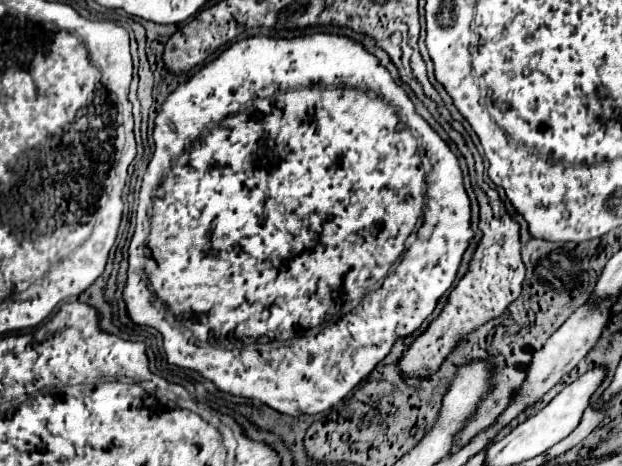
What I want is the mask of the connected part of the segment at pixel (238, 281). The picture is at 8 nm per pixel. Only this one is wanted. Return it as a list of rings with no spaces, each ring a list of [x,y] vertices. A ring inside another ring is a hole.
[[[315,32],[299,38],[265,34],[239,38],[165,98],[155,118],[153,140],[155,152],[142,178],[135,231],[128,248],[129,268],[123,290],[127,314],[135,324],[153,326],[161,332],[169,364],[197,372],[225,394],[259,400],[287,416],[329,411],[341,402],[341,396],[351,396],[357,384],[391,352],[395,342],[411,336],[431,316],[437,300],[451,288],[461,258],[475,236],[471,230],[471,202],[463,188],[457,156],[415,112],[407,92],[391,78],[389,70],[383,68],[359,40],[347,36]],[[419,220],[423,220],[423,224],[417,232],[417,242],[405,250],[405,240]],[[146,246],[149,254],[143,256],[142,266],[139,252]],[[171,318],[191,330],[191,334],[185,334]]]

